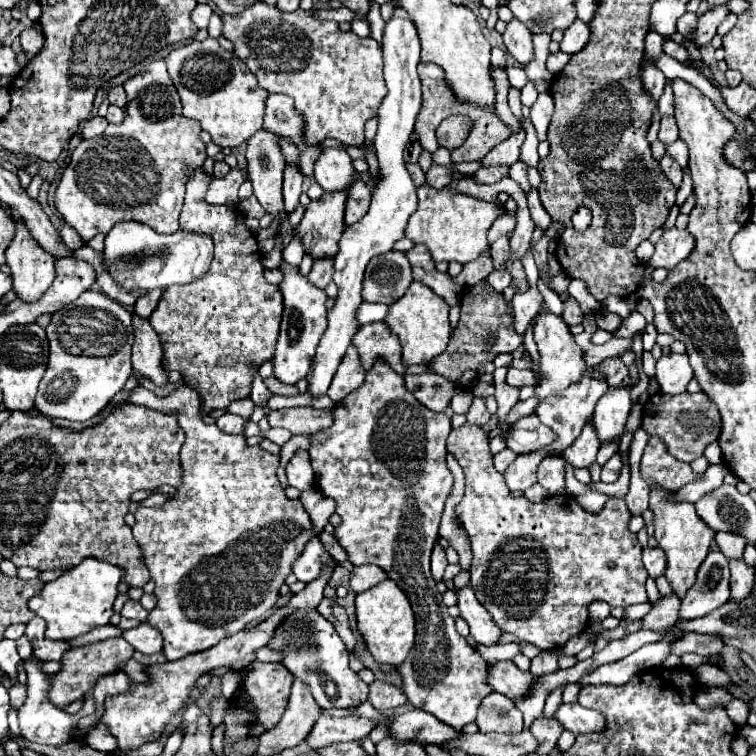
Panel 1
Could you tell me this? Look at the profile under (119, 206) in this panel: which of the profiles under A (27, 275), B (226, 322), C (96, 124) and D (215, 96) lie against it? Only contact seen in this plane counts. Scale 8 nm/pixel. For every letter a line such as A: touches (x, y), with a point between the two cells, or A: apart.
A: apart
B: touches (183, 200)
C: touches (97, 135)
D: touches (180, 98)

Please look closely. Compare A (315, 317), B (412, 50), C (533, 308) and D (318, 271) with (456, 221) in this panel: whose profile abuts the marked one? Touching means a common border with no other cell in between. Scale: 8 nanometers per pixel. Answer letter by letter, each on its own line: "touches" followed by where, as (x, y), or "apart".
A: apart
B: touches (412, 212)
C: apart
D: apart

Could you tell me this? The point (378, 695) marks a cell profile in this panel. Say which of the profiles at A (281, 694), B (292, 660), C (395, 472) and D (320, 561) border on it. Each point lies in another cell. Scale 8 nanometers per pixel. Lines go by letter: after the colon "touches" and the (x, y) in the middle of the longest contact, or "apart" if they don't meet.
A: apart
B: touches (368, 692)
C: touches (404, 693)
D: apart

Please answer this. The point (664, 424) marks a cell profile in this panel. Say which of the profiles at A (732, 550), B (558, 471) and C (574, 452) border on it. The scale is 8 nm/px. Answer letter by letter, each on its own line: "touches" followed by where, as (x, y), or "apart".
A: apart
B: apart
C: apart

